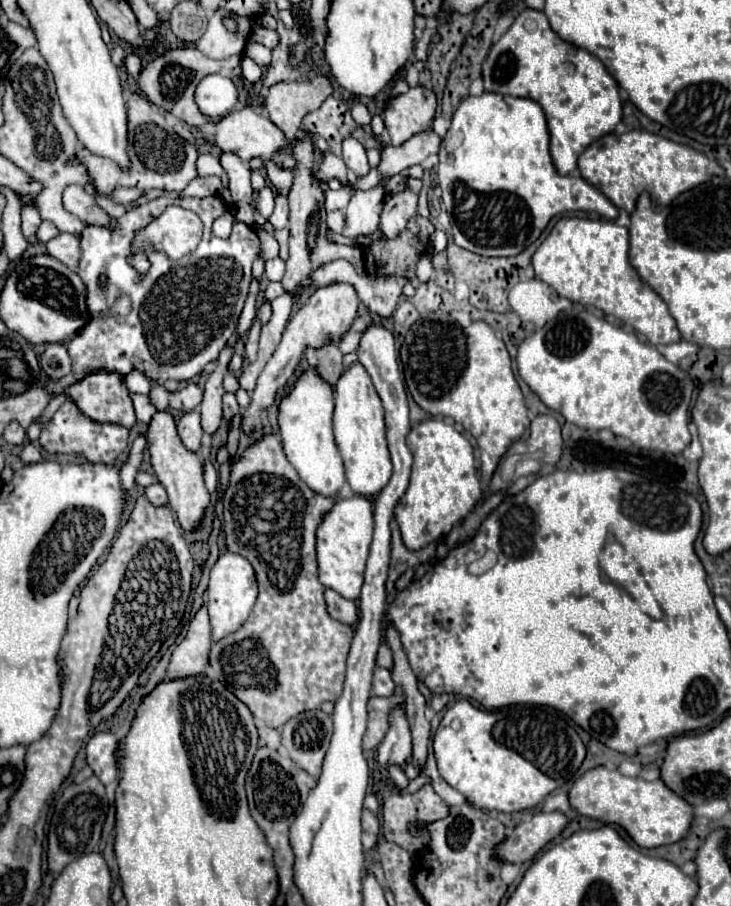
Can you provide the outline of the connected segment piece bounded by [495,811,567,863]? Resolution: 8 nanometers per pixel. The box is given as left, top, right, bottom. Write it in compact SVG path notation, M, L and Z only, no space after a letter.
M539 813L529 823L521 823L513 835L495 845L495 859L503 863L531 861L551 839L563 831L565 825L567 817L563 813Z

